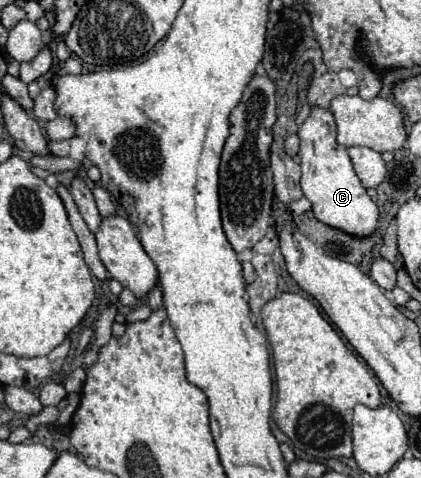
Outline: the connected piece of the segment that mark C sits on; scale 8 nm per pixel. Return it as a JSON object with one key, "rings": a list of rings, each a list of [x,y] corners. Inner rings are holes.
{"rings":[[[312,108],[310,110],[310,116],[300,124],[300,130],[298,130],[298,136],[300,136],[300,166],[302,166],[302,178],[300,178],[300,188],[304,192],[304,196],[312,202],[312,212],[314,216],[336,228],[336,230],[342,230],[350,236],[370,236],[376,226],[378,226],[378,218],[380,216],[380,209],[378,208],[378,202],[372,200],[368,196],[366,190],[370,188],[364,188],[352,168],[352,160],[348,156],[348,150],[340,144],[336,144],[336,122],[334,122],[334,116],[330,110],[324,110],[324,108]]]}

